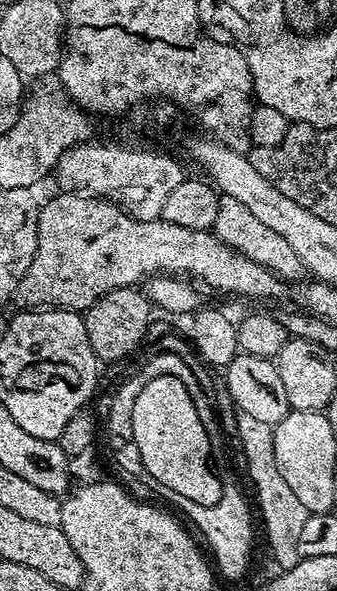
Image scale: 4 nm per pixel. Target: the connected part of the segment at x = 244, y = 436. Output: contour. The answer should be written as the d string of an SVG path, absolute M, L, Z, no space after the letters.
M235 413L236 438L240 440L240 448L244 452L244 460L248 460L248 472L245 477L254 485L254 494L258 497L256 510L262 513L260 526L266 529L266 542L274 553L274 562L279 571L291 570L300 560L298 545L300 531L304 528L304 520L310 513L300 504L300 499L288 488L287 481L276 468L276 444L274 443L274 427L256 420L247 414Z

